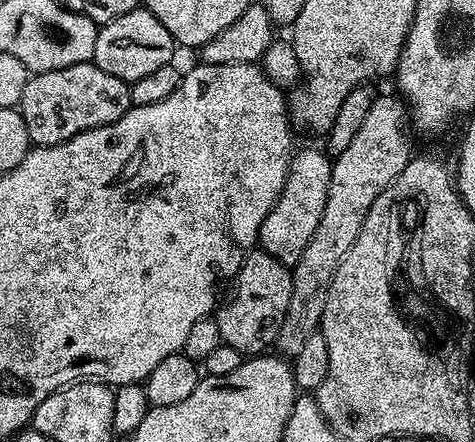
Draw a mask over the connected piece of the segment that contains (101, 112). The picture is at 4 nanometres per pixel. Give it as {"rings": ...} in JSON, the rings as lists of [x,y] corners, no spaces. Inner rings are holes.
{"rings":[[[86,61],[73,67],[61,67],[57,71],[45,71],[28,76],[25,95],[21,95],[17,108],[25,119],[32,146],[60,145],[85,131],[121,119],[121,115],[125,115],[127,110],[132,108],[131,86],[128,82],[117,79],[117,75],[109,75],[109,71],[101,71],[101,67]]]}

